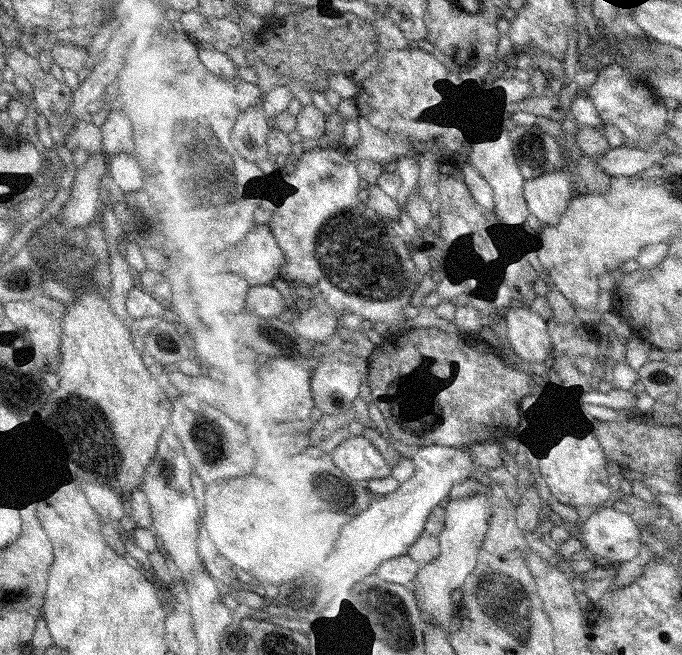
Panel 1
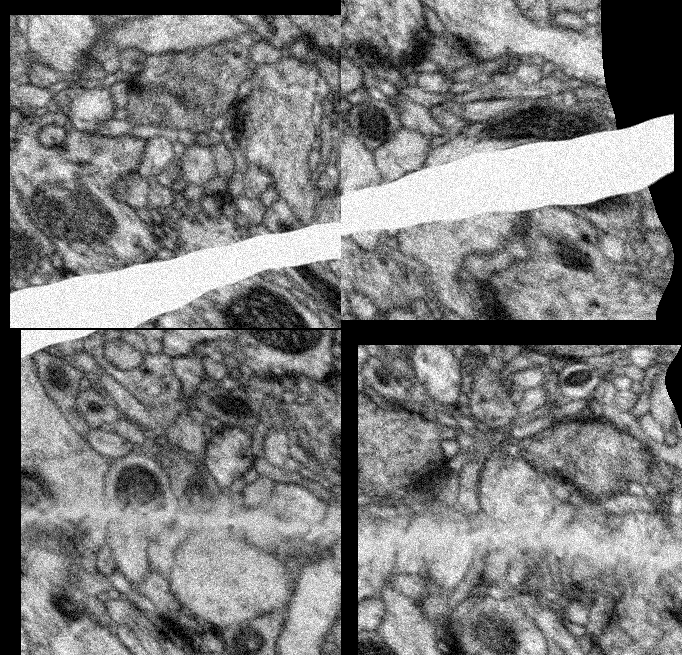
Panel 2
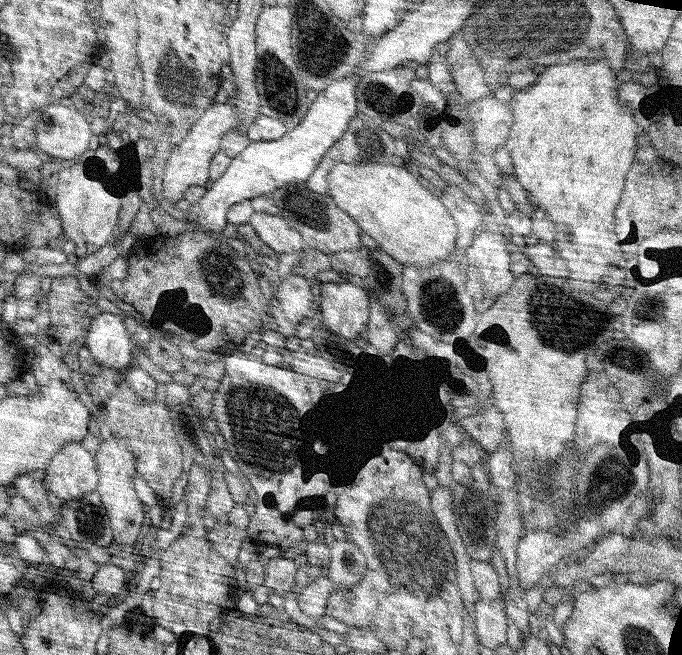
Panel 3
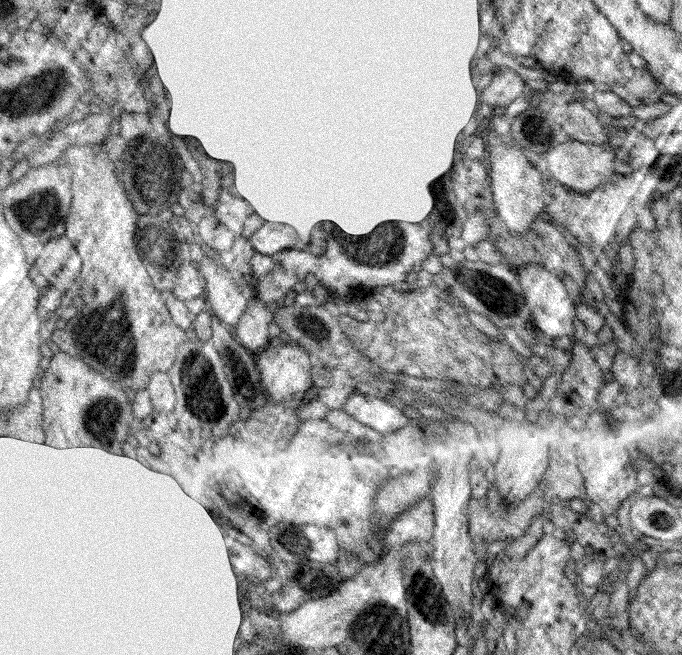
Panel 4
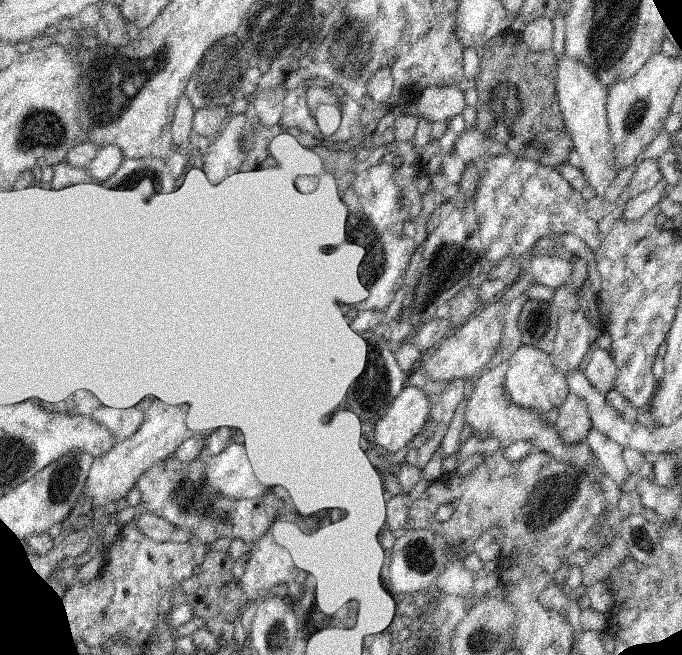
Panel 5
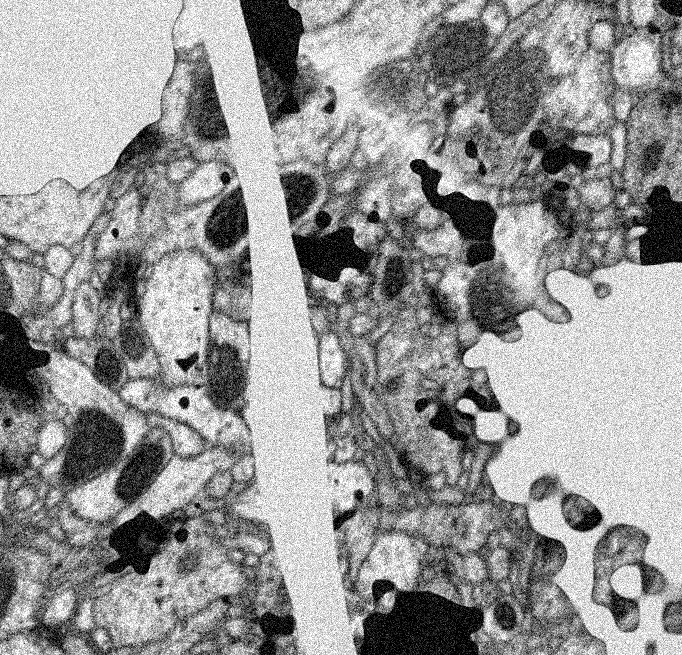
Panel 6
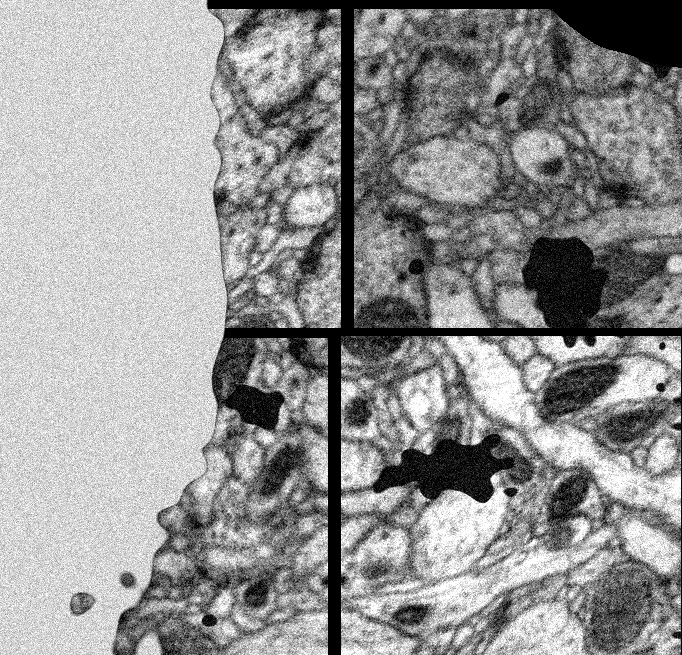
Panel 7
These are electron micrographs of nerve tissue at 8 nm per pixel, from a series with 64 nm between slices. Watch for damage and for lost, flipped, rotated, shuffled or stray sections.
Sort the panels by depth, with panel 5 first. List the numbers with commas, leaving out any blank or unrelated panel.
5, 4, 6, 2, 3, 1, 7

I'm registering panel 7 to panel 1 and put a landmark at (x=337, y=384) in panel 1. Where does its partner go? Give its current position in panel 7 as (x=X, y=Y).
(x=347, y=407)

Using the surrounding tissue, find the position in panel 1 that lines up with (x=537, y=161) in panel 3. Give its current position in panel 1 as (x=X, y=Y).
(x=134, y=596)

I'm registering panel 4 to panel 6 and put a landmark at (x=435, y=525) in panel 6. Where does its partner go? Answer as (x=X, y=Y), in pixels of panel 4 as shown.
(x=570, y=412)

